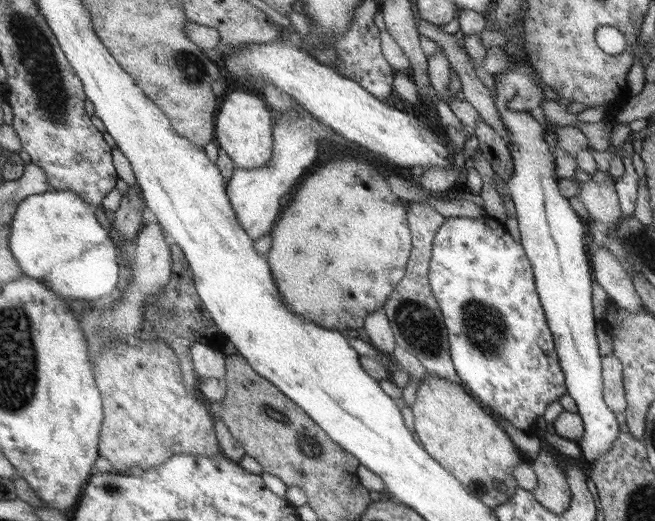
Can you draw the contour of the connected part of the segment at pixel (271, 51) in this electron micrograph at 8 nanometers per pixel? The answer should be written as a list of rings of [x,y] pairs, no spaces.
[[[279,42],[271,44],[244,44],[238,49],[224,48],[226,68],[232,76],[252,82],[254,88],[259,84],[272,82],[282,92],[289,94],[305,110],[308,110],[321,124],[332,128],[350,143],[364,146],[376,154],[385,156],[396,167],[410,168],[422,166],[450,169],[452,156],[442,146],[442,142],[414,116],[405,111],[390,107],[385,101],[372,96],[357,81],[336,70],[322,65],[300,47],[288,46]]]

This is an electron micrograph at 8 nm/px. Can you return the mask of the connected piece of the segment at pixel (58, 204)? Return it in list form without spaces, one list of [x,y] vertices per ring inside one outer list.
[[[49,190],[27,196],[18,205],[13,216],[9,246],[20,269],[23,270],[23,275],[48,284],[48,288],[52,288],[52,292],[56,292],[57,296],[64,300],[96,301],[102,296],[112,294],[112,290],[118,286],[118,262],[114,244],[108,232],[96,220],[96,216],[88,210],[88,202],[76,192]]]

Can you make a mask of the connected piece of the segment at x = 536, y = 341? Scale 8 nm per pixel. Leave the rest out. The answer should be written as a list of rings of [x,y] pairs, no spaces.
[[[449,218],[434,239],[430,283],[450,333],[451,358],[455,360],[456,373],[461,383],[490,412],[502,416],[514,428],[530,434],[546,406],[558,402],[560,396],[567,392],[564,372],[554,349],[554,339],[548,329],[542,298],[539,296],[535,272],[526,256],[523,245],[518,244],[500,222],[493,223],[488,218]]]

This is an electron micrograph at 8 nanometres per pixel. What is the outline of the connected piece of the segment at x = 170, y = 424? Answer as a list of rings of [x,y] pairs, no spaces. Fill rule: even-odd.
[[[143,331],[136,332],[135,336],[132,336],[129,340],[124,342],[116,342],[114,348],[106,348],[98,358],[94,358],[92,362],[96,364],[96,381],[99,386],[100,392],[103,393],[103,428],[100,435],[100,456],[104,456],[113,466],[112,472],[116,474],[130,474],[130,466],[140,466],[140,468],[149,469],[150,467],[156,467],[158,465],[168,462],[168,459],[174,457],[174,455],[202,455],[211,457],[214,455],[222,454],[220,448],[218,448],[218,442],[216,442],[216,434],[214,434],[214,422],[212,422],[212,416],[208,414],[208,408],[204,408],[204,404],[194,396],[196,392],[190,392],[190,388],[184,384],[182,378],[182,366],[177,352],[171,348],[164,340],[144,340],[141,335]]]

